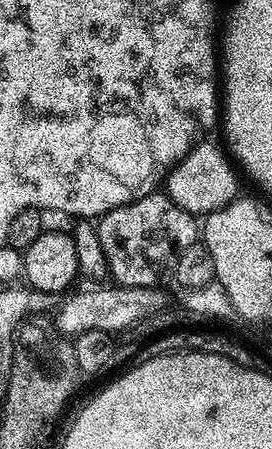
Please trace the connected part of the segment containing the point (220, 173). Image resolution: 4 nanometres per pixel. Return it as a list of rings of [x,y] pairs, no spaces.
[[[195,143],[190,153],[179,164],[174,165],[164,177],[165,195],[169,196],[172,202],[176,202],[176,206],[188,210],[196,218],[209,216],[226,204],[231,204],[239,195],[239,173],[231,157],[224,151],[221,143],[218,143],[219,145],[206,143]]]

